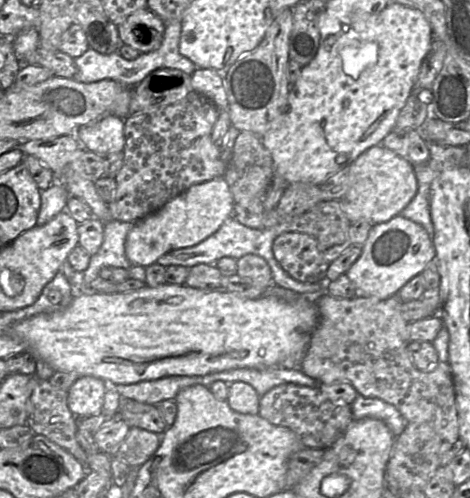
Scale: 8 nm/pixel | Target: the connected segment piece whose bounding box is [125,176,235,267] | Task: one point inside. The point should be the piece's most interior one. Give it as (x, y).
(190, 217)

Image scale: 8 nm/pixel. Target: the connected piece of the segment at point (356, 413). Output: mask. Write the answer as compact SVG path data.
M358 394L351 409L353 420L365 418L381 420L388 426L395 438L400 436L408 423L395 406L379 398L367 398Z

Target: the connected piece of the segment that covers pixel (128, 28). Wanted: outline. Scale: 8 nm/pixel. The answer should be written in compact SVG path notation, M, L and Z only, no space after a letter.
M138 9L117 26L122 43L141 53L157 50L163 41L165 22L150 9Z

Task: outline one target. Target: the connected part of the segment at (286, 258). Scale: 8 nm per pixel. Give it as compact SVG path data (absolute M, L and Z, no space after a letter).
M301 232L282 233L274 239L272 252L283 270L295 280L303 283L317 283L326 279L329 263L321 255L317 241L312 236Z

